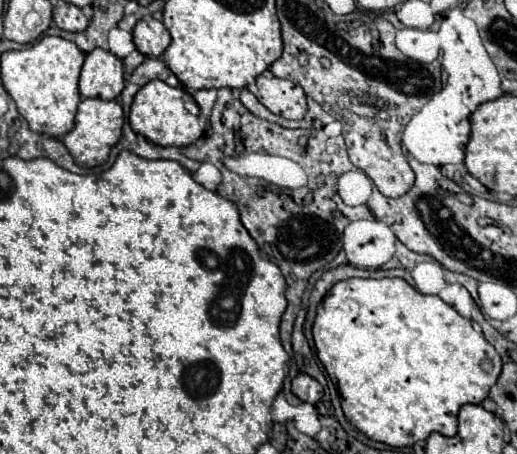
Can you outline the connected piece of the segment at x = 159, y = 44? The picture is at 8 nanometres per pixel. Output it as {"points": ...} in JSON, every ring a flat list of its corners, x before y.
{"points":[[146,16,134,26,134,44,144,56,160,56,170,44,170,34,164,24,152,16]]}

